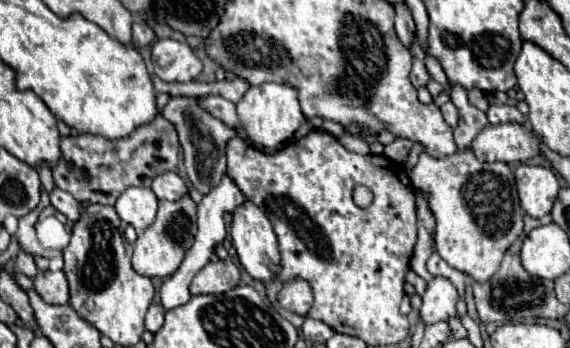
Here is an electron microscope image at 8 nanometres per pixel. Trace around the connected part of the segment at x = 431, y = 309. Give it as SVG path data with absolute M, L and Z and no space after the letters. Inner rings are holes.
M437 276L435 280L429 282L427 292L423 294L423 304L421 304L421 322L425 326L449 320L455 316L455 304L457 304L457 288L447 280Z

